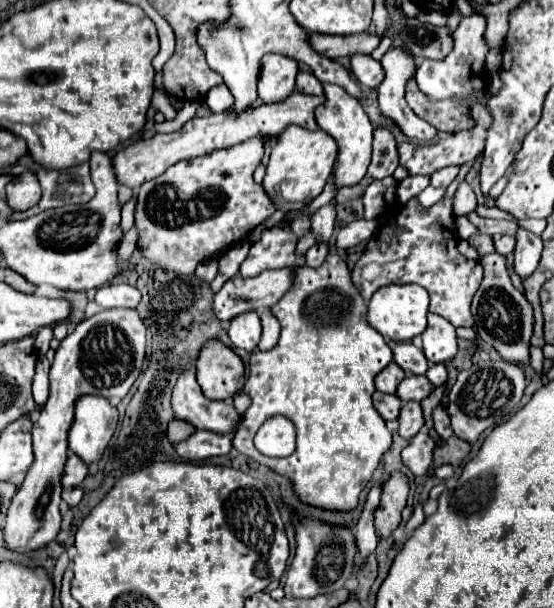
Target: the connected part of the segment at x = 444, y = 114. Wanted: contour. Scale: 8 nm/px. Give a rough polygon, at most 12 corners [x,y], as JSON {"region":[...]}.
{"region":[[415,78],[405,86],[409,108],[437,130],[475,126],[469,100],[429,100]]}

